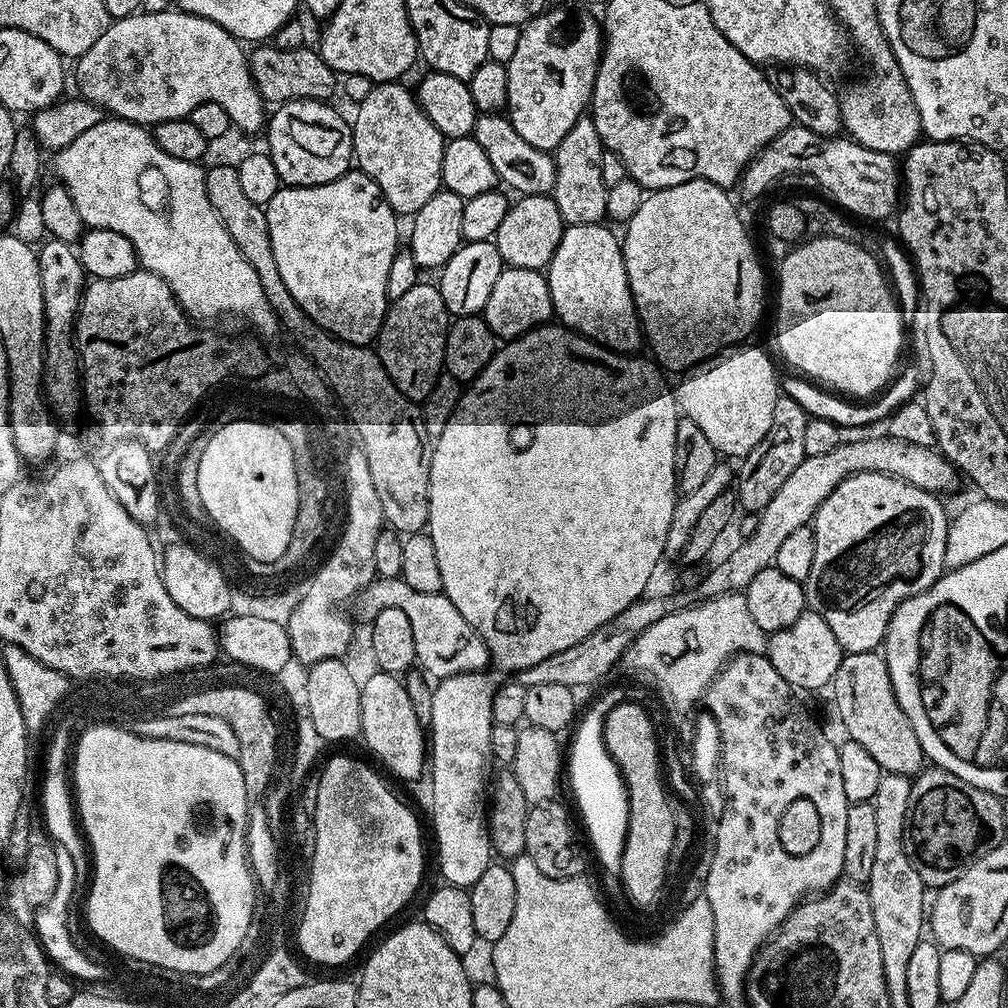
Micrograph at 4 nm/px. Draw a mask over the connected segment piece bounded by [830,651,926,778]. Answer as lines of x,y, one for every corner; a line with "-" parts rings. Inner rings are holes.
850,652
844,655
830,685
830,693
836,699
836,712
844,723
847,739
858,742
878,762
881,773
902,774
915,777
925,767
926,757
906,710
898,706
894,686
890,682
890,670
883,655
875,652

